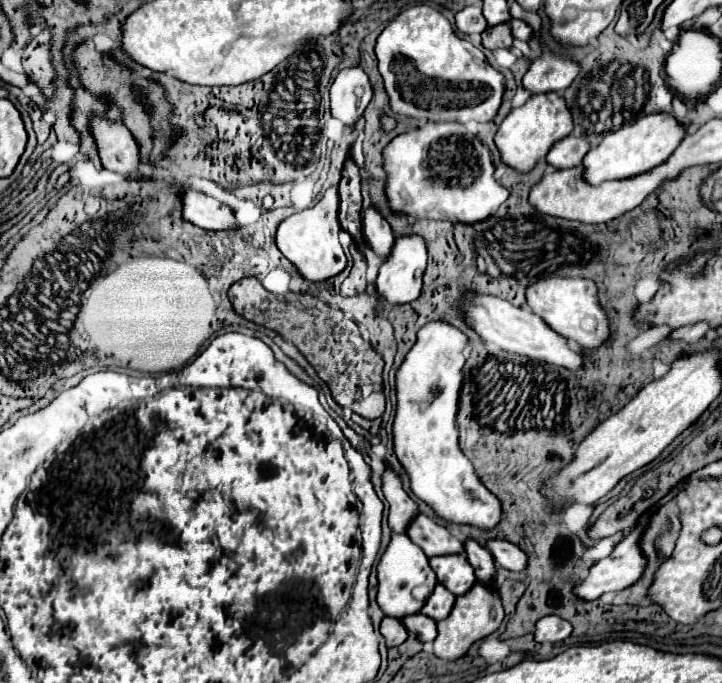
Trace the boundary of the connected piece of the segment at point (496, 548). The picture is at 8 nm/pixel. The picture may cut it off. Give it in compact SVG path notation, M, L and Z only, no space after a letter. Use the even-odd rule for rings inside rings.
M490 539L486 541L486 547L490 549L494 563L498 563L500 567L514 573L526 571L526 555L514 543L508 543L504 539Z

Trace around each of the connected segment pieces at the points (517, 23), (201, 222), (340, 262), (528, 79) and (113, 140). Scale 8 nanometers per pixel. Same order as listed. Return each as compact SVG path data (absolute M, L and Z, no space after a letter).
M512 19L510 21L510 27L512 27L512 35L520 41L528 41L532 37L532 27L526 23L526 21L520 21L520 19Z
M190 189L184 201L184 219L208 231L236 231L240 225L232 209L218 199Z
M330 187L314 207L294 213L292 217L284 219L278 227L278 235L276 235L278 249L298 269L304 281L320 283L330 277L336 277L346 267L346 255L340 255L336 211L338 211L338 189Z
M544 53L538 61L530 65L528 73L522 79L522 85L530 95L540 95L550 91L560 93L562 89L570 87L570 81L574 81L576 75L578 75L578 65L574 65L572 59Z
M90 117L88 127L92 131L94 143L98 147L98 157L104 169L140 179L138 143L134 141L132 133L124 127L124 123L116 119Z

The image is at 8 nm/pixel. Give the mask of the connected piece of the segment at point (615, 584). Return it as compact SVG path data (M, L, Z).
M642 525L624 535L624 539L614 545L608 557L590 567L588 575L574 587L574 595L582 601L594 601L604 593L622 591L626 585L634 583L644 569L644 557L638 553L640 535Z

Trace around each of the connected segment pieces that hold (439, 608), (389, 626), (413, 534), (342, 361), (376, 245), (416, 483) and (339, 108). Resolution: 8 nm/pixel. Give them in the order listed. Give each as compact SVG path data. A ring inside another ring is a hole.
M438 583L434 587L432 595L426 599L426 603L422 607L422 613L428 615L428 617L432 617L434 621L440 621L440 619L444 619L444 617L450 615L450 609L452 609L454 601L456 601L456 597L444 585Z
M384 617L382 623L380 623L380 633L382 637L386 639L386 645L388 647L398 647L406 641L408 633L406 633L406 627L402 625L400 619L396 617Z
M418 513L410 521L406 535L426 553L426 557L464 553L462 541L456 539L444 525L438 525L434 519L426 517L424 513Z
M246 277L234 283L228 291L228 297L232 309L240 317L256 325L262 325L266 329L272 329L278 335L282 335L286 341L292 341L298 347L298 351L306 357L306 361L316 369L318 377L330 387L332 399L340 407L348 407L354 413L362 415L364 419L382 417L386 407L386 397L382 389L384 359L372 349L372 345L366 339L362 339L358 325L346 319L340 309L334 309L312 295L300 295L300 293L272 295L260 285L256 277ZM354 353L362 353L366 355L366 359L364 361L352 359Z
M372 205L366 207L364 221L362 221L362 233L364 233L364 241L366 241L368 249L372 249L376 257L380 257L384 261L392 253L394 233L392 233L388 221L384 221L384 217Z
M436 321L424 325L418 331L416 345L408 351L404 363L396 371L396 395L398 395L398 413L394 417L394 453L402 467L406 469L412 491L418 499L428 503L442 519L452 523L468 523L480 529L490 529L500 521L502 509L498 499L482 487L478 477L474 477L474 469L470 461L458 447L458 431L456 431L456 411L458 411L458 391L462 385L462 365L464 355L462 349L466 345L466 335L448 325L446 321Z
M360 65L342 69L330 87L332 117L354 125L372 99L372 85Z

